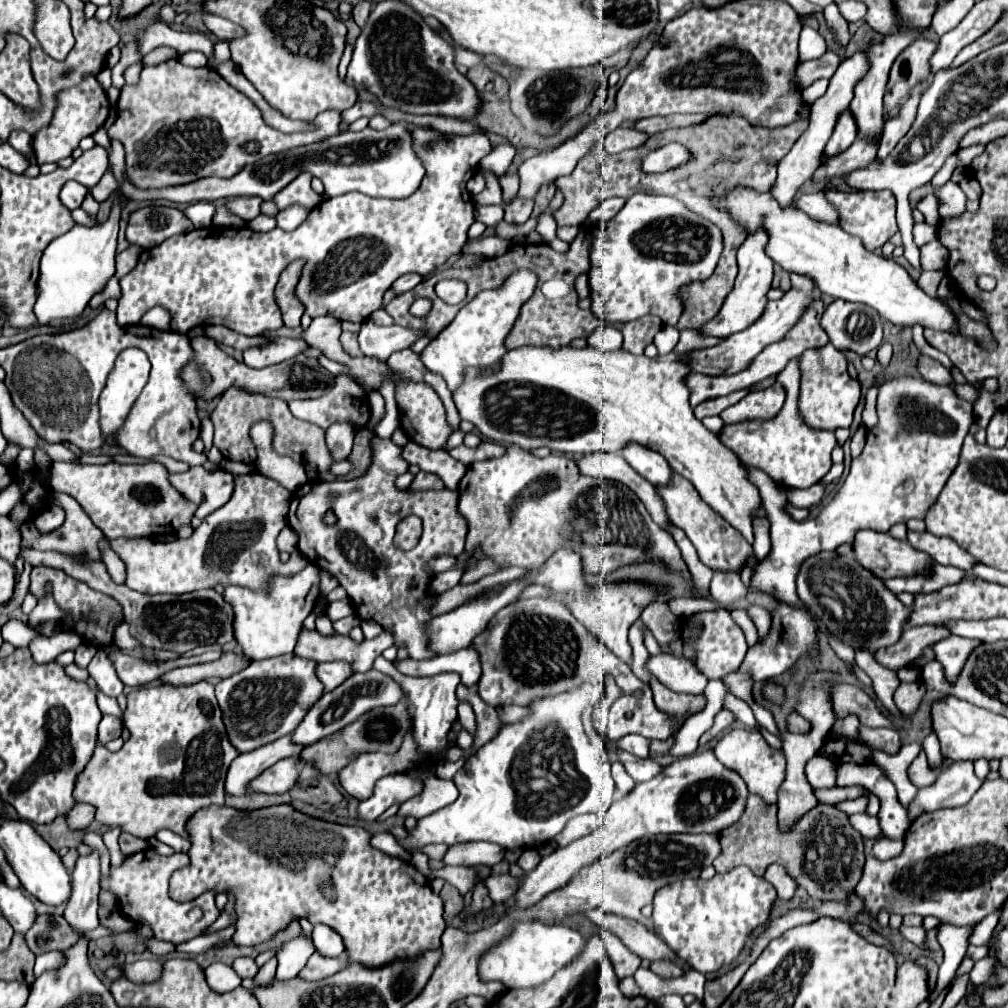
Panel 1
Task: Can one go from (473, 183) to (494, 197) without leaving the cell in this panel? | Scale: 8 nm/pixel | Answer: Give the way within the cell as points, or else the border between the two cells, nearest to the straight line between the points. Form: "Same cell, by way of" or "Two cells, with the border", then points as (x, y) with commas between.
Two cells, with the border (473, 197), (476, 197), (478, 194), (480, 194), (480, 192), (483, 192), (486, 189), (486, 177), (482, 173), (478, 172)

